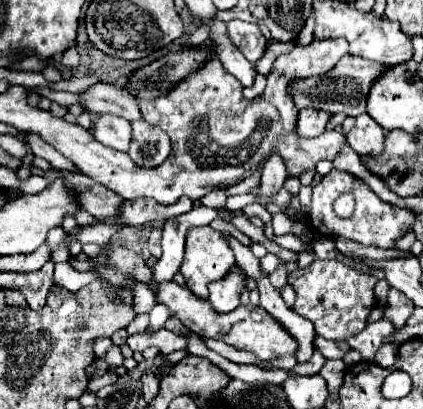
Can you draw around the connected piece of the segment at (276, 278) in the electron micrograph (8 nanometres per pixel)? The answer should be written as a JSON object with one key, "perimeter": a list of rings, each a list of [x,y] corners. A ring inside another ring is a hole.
{"perimeter":[[[279,259],[279,267],[275,269],[275,273],[269,275],[269,281],[271,281],[271,285],[273,285],[277,291],[287,283],[287,269],[289,269],[287,263],[285,263],[283,259]]]}

